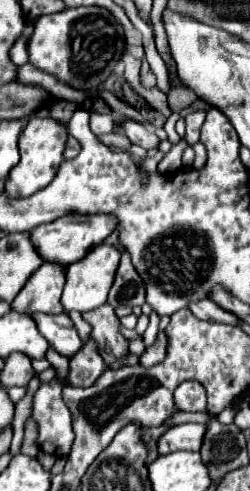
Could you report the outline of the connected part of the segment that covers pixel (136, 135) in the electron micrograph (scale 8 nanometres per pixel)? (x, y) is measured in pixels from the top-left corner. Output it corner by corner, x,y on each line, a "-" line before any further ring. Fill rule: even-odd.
125,119
125,121
119,121
119,123
121,123
121,131
131,139
131,143
141,145
143,149
151,149
151,147
159,145
159,139
153,133
153,129
145,127
143,123
137,123
133,119

